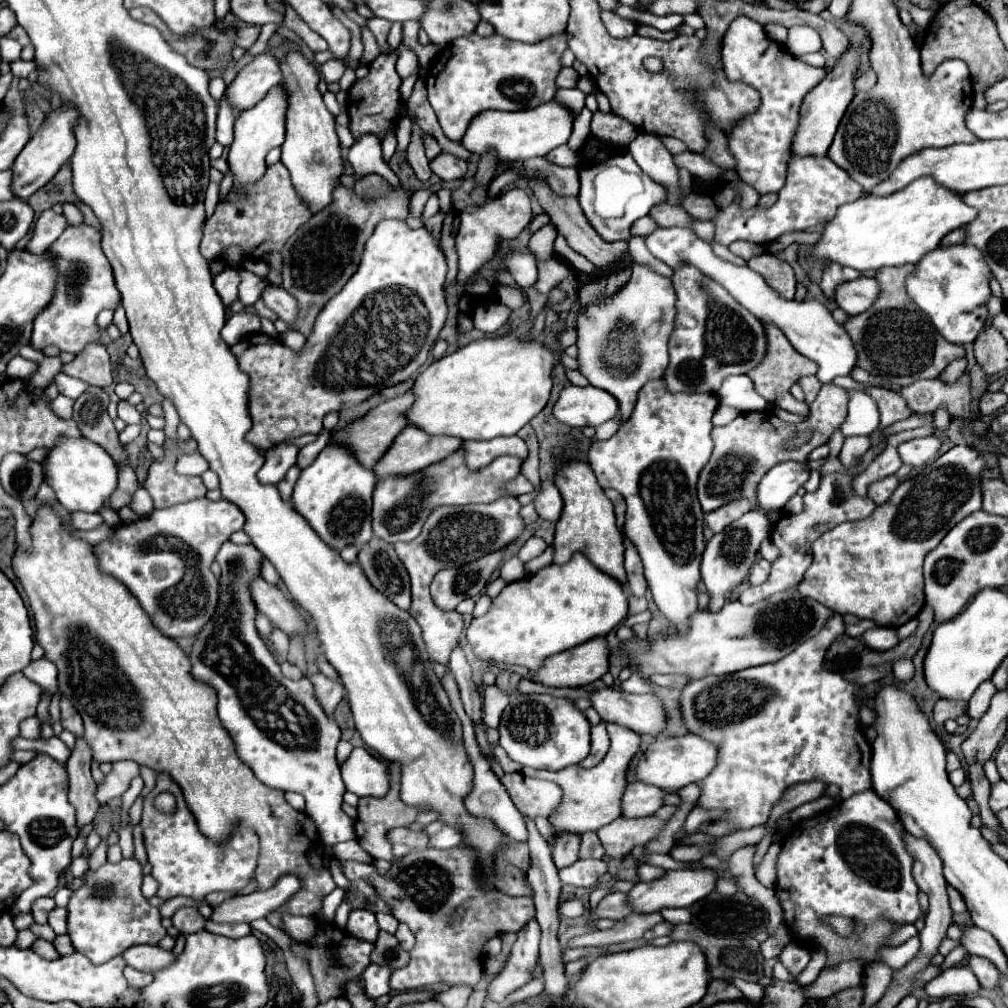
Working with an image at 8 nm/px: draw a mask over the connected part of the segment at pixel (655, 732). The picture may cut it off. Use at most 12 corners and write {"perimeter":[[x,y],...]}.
{"perimeter":[[604,687],[590,701],[602,721],[658,737],[666,707],[656,695]]}

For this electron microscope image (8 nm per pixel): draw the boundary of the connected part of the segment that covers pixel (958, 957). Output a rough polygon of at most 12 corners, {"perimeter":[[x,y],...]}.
{"perimeter":[[958,945],[944,959],[941,965],[946,970],[961,962],[967,952]]}

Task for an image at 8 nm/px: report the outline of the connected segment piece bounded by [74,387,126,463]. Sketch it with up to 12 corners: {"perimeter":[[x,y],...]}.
{"perimeter":[[88,387],[74,403],[82,435],[126,463],[108,415],[110,397]]}

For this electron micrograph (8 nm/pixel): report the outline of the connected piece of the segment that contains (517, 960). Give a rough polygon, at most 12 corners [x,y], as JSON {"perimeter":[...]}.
{"perimeter":[[540,925],[518,931],[488,997],[502,1003],[534,979]]}

